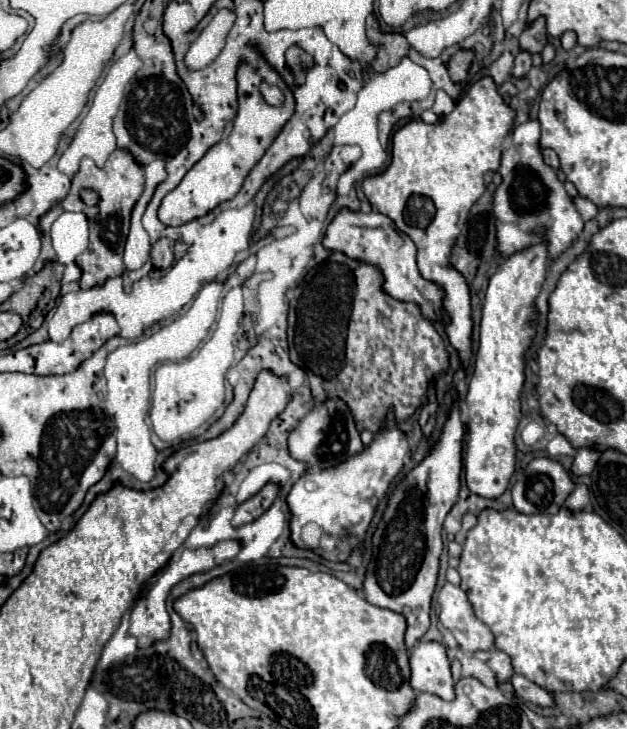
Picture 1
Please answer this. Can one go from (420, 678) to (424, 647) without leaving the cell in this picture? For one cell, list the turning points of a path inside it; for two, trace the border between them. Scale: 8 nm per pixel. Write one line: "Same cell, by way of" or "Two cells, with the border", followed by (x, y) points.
Same cell, by way of (424, 662)

